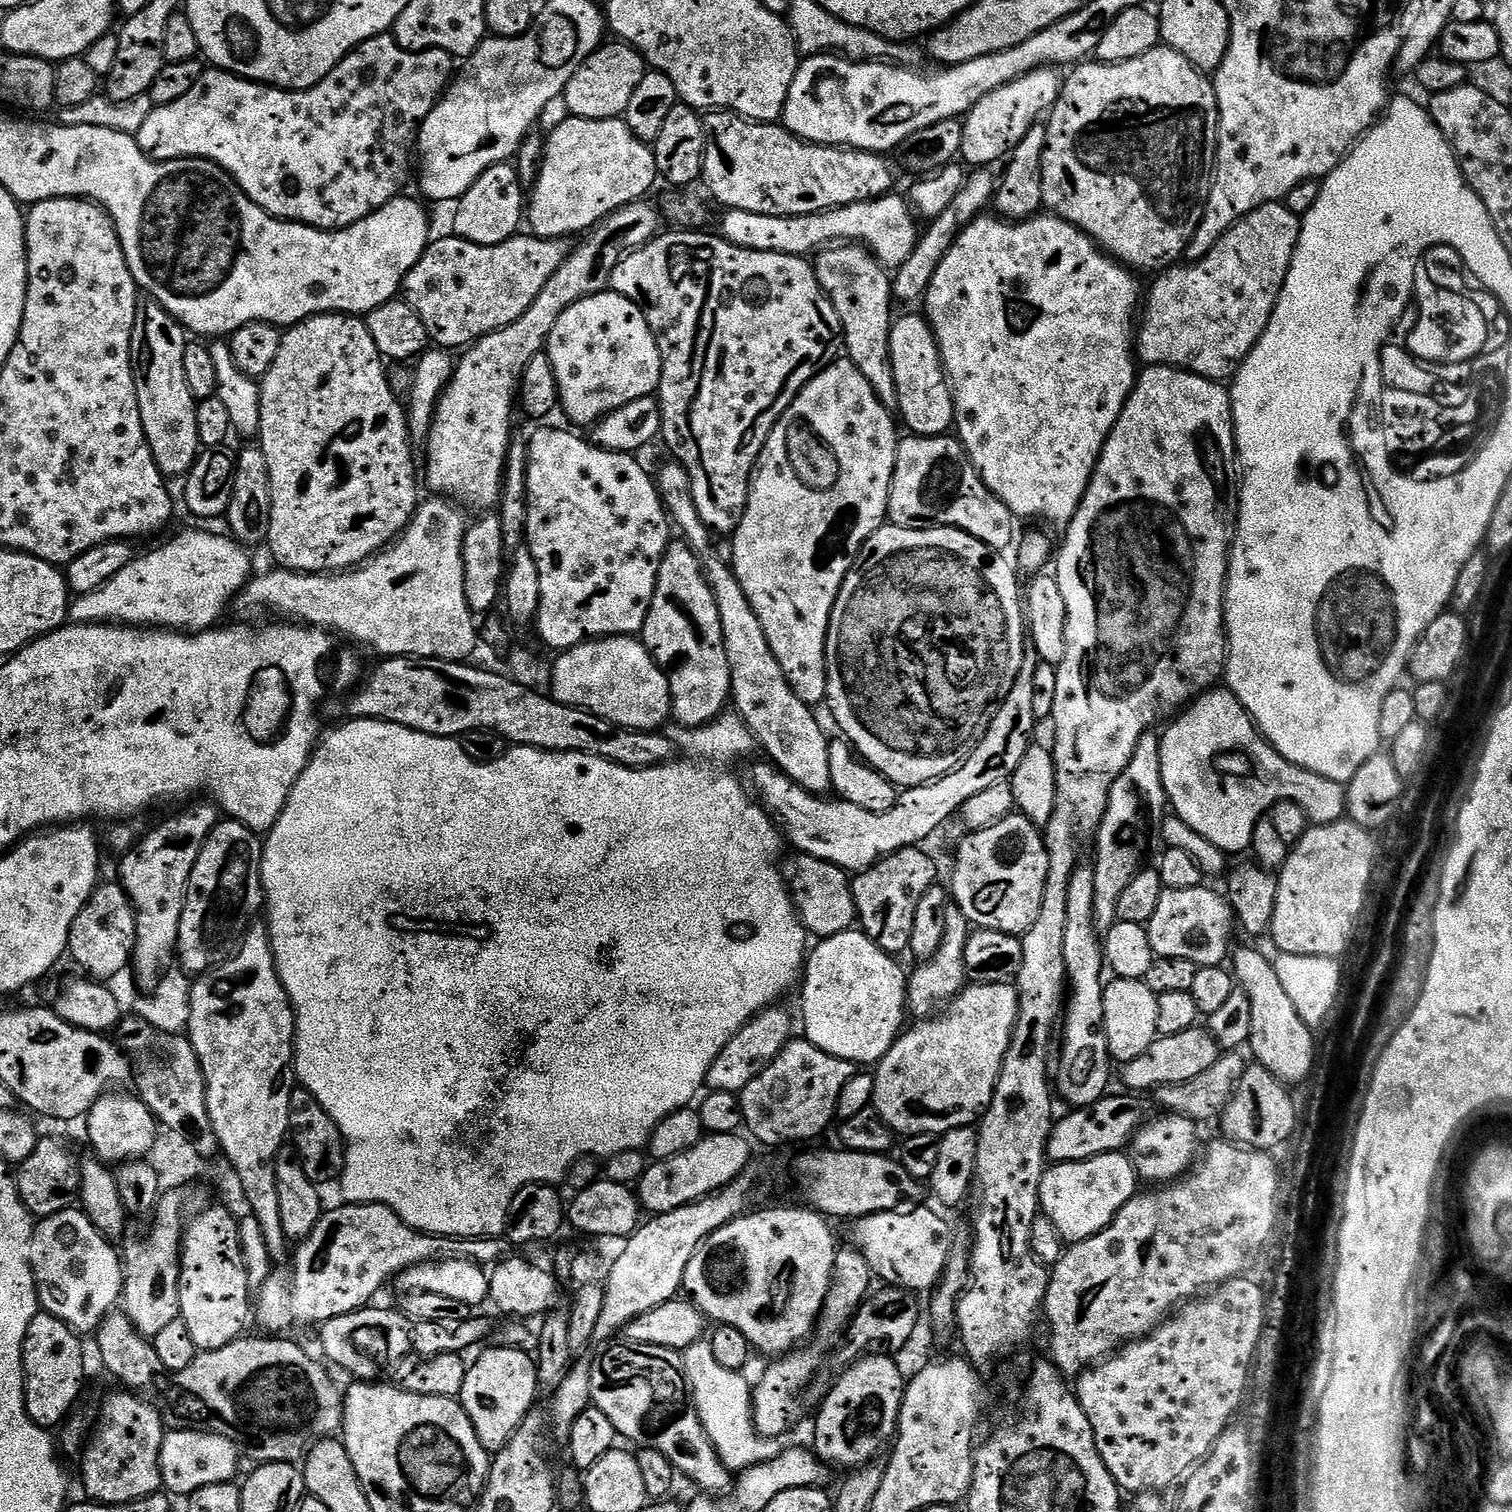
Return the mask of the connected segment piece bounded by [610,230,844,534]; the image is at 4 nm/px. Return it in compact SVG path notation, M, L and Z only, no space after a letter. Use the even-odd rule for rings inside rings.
M700 230L668 231L672 232L666 233L665 231L657 235L656 239L649 244L644 244L638 251L623 256L618 266L614 266L610 288L619 296L625 296L634 301L656 334L656 345L660 348L660 387L658 389L662 414L660 436L665 446L676 455L673 457L688 471L688 477L692 479L694 506L698 506L698 514L702 522L713 533L732 534L739 526L744 507L748 504L748 486L752 479L752 470L756 466L760 451L766 446L766 438L770 438L778 418L782 418L790 402L798 398L798 394L814 379L822 365L834 363L841 355L844 348L844 331L842 322L838 318L838 310L834 310L830 298L818 282L815 267L805 257L739 248L719 235L704 236L708 234Z

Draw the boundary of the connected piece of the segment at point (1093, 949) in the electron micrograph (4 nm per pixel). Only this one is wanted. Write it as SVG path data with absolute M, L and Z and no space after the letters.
M1077 866L1070 878L1070 888L1066 894L1066 943L1062 950L1068 982L1066 985L1066 1003L1062 1008L1062 1026L1064 1022L1064 1049L1060 1052L1060 1069L1054 1072L1054 1088L1066 1103L1072 1104L1073 1109L1085 1108L1101 1100L1109 1091L1108 1083L1114 1080L1114 1061L1108 1049L1106 1026L1104 1025L1104 986L1105 977L1100 977L1106 972L1104 946L1101 933L1096 926L1094 918L1094 874L1092 868Z

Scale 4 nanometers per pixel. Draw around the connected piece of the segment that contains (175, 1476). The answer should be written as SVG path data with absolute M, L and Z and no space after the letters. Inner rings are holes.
M172 1430L167 1433L160 1451L160 1483L173 1497L187 1498L202 1490L202 1486L226 1484L237 1479L236 1467L242 1461L242 1453L225 1436L195 1430Z

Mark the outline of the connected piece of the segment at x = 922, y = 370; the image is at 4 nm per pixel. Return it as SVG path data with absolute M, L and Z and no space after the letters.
M923 315L904 316L895 321L890 334L890 358L894 370L894 386L898 390L896 408L899 419L908 423L907 431L917 436L942 436L953 427L956 411L952 405L952 389L948 386L948 378L944 371L944 363L940 360L940 351L936 345L936 339L932 333L932 327L928 325Z

